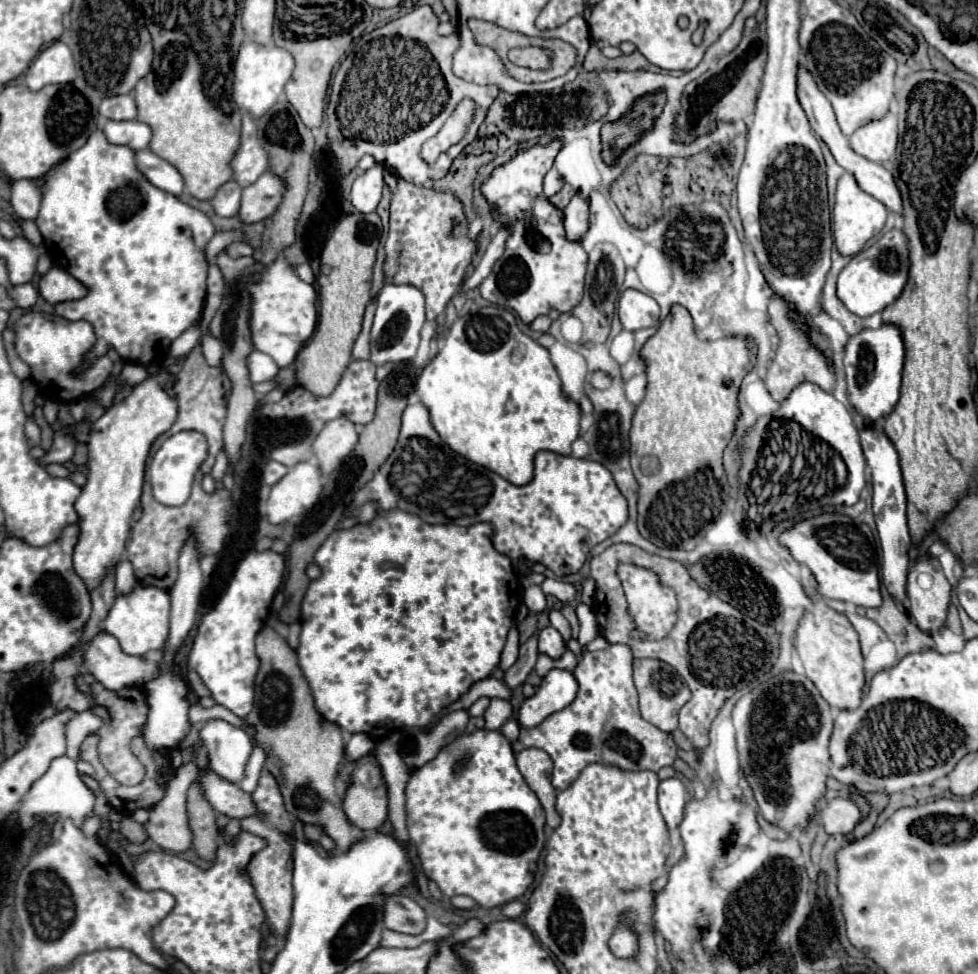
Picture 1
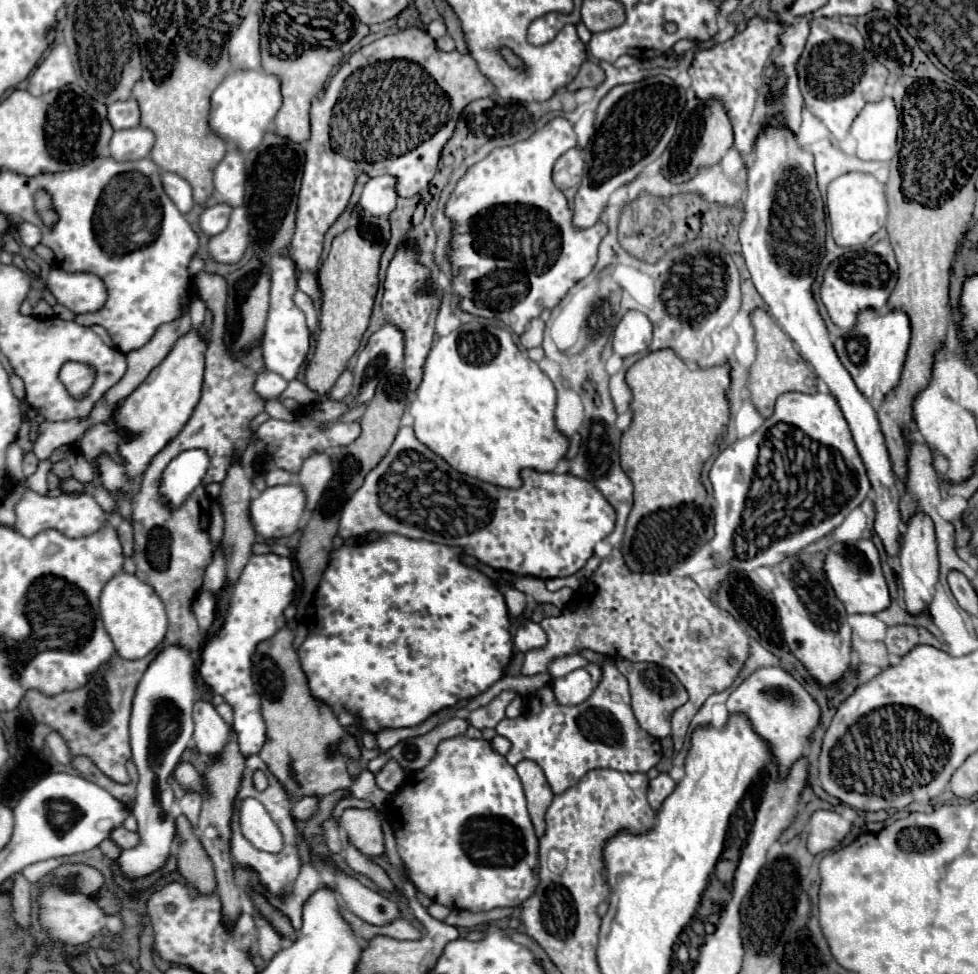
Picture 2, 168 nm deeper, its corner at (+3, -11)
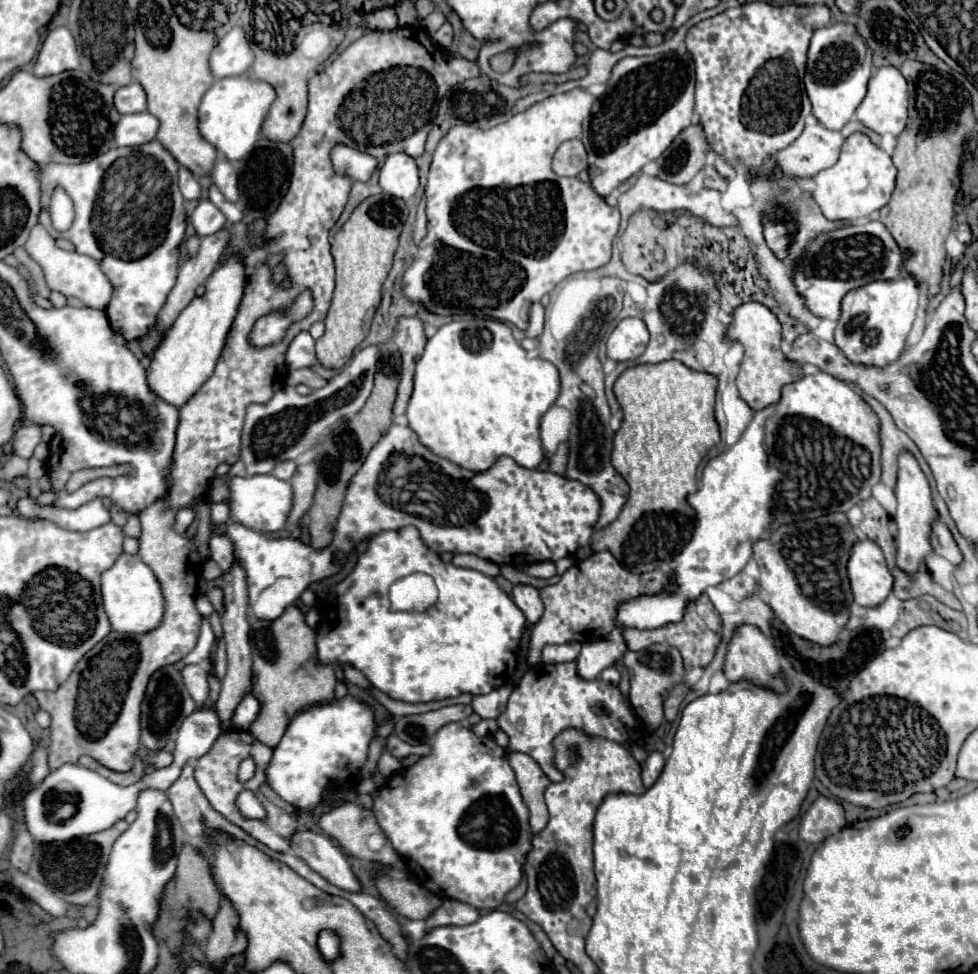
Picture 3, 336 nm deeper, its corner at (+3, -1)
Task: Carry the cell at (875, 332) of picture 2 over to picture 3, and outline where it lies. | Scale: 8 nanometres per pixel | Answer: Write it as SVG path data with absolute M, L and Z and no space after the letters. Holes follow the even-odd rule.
M903 276L889 282L871 282L855 288L843 298L841 318L835 328L835 344L853 364L889 366L901 352L905 338L915 322L921 288L913 276Z

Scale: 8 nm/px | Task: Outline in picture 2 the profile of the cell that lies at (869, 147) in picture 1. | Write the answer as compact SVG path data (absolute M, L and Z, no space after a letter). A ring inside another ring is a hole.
M893 98L869 102L851 126L861 160L891 160L897 154L899 112Z

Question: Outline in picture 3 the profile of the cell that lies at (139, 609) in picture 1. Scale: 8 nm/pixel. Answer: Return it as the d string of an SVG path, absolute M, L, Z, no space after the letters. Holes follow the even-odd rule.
M121 554L117 562L109 570L103 572L101 590L103 590L103 608L115 632L147 634L161 624L163 612L165 612L163 590L161 590L159 580L151 572L151 568L147 568L147 564L139 560L139 556Z

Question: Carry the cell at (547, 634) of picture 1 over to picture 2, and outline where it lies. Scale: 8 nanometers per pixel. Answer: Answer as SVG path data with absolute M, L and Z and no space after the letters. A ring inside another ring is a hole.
M521 618L521 624L515 632L515 650L529 652L529 650L541 648L545 644L547 644L547 636L545 636L543 628L529 618Z

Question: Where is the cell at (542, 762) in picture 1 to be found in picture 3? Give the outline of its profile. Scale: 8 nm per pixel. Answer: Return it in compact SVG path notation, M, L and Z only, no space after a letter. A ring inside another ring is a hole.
M511 752L509 762L517 774L523 802L527 804L527 808L531 812L531 830L533 830L533 834L537 834L547 826L547 820L549 820L547 806L543 800L543 792L549 786L549 778L539 768L539 764L523 752Z

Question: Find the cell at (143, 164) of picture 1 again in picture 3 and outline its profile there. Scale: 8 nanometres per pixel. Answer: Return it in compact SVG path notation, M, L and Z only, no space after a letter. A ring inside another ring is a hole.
M179 168L179 188L185 200L197 200L201 194L201 186L197 178L187 168Z

